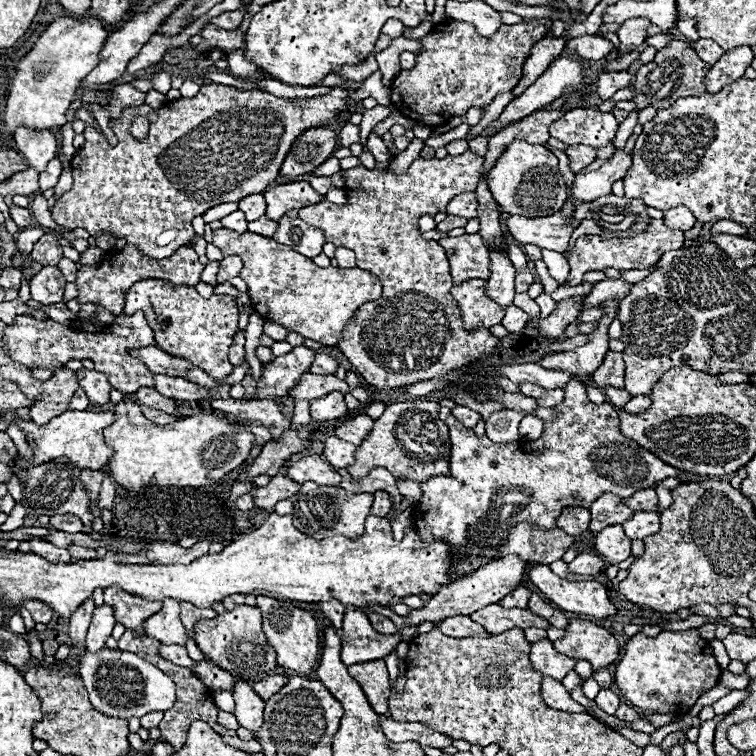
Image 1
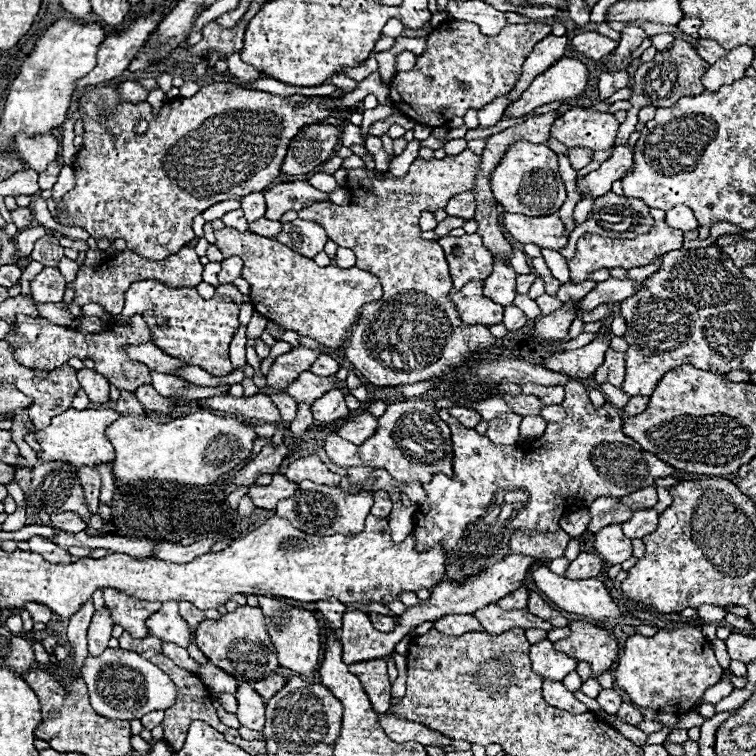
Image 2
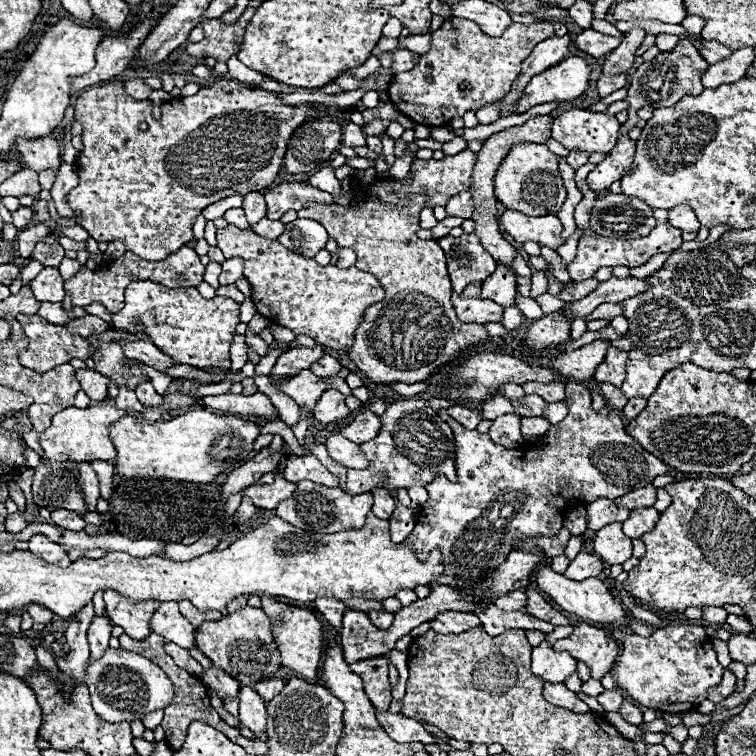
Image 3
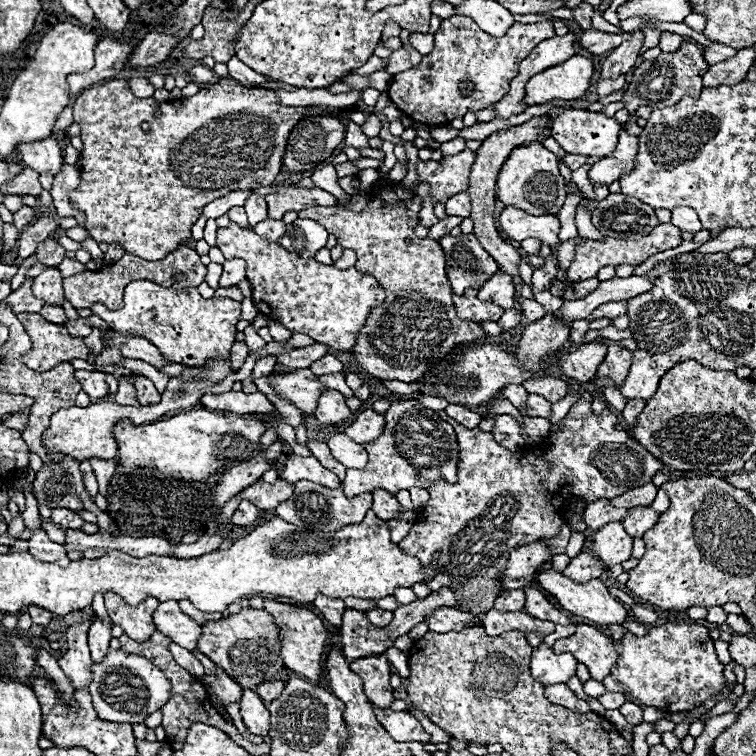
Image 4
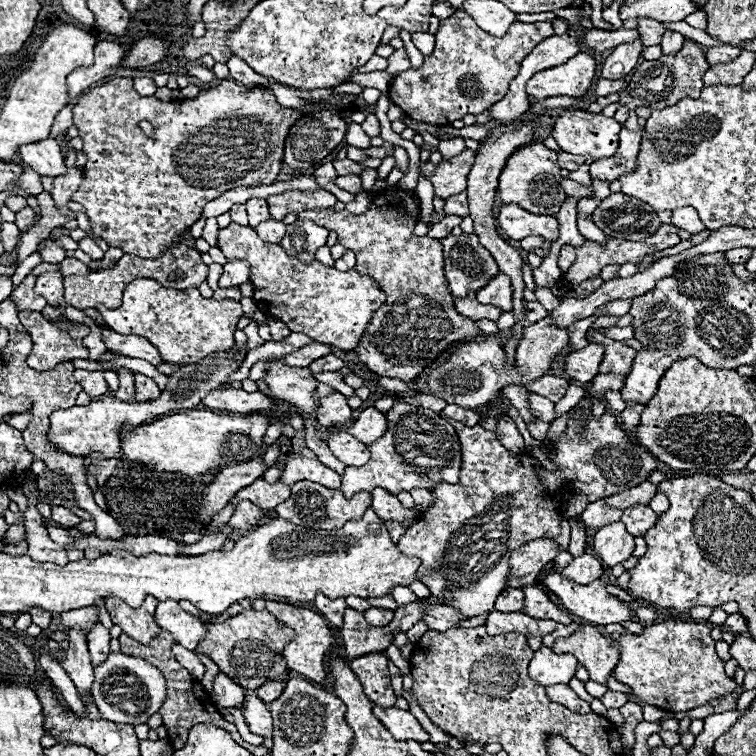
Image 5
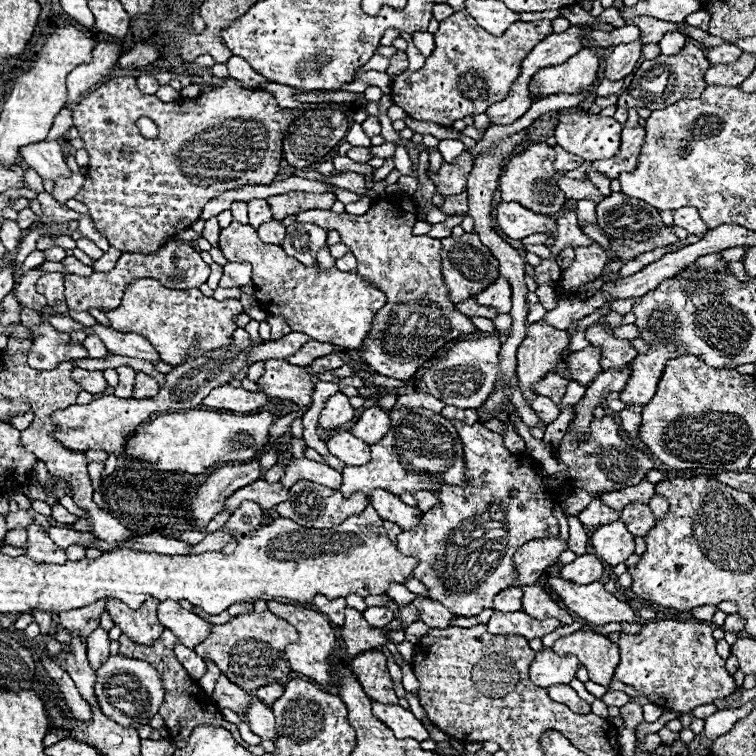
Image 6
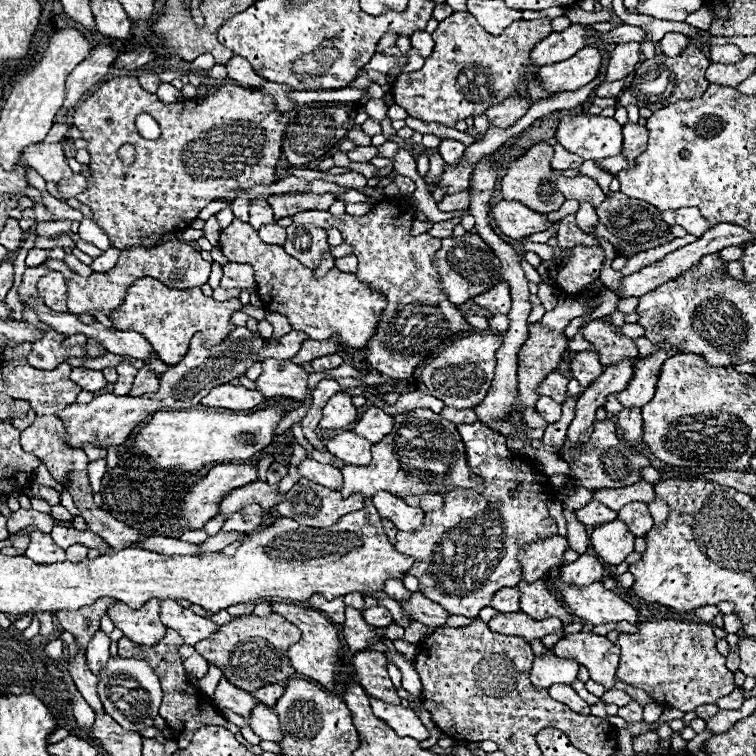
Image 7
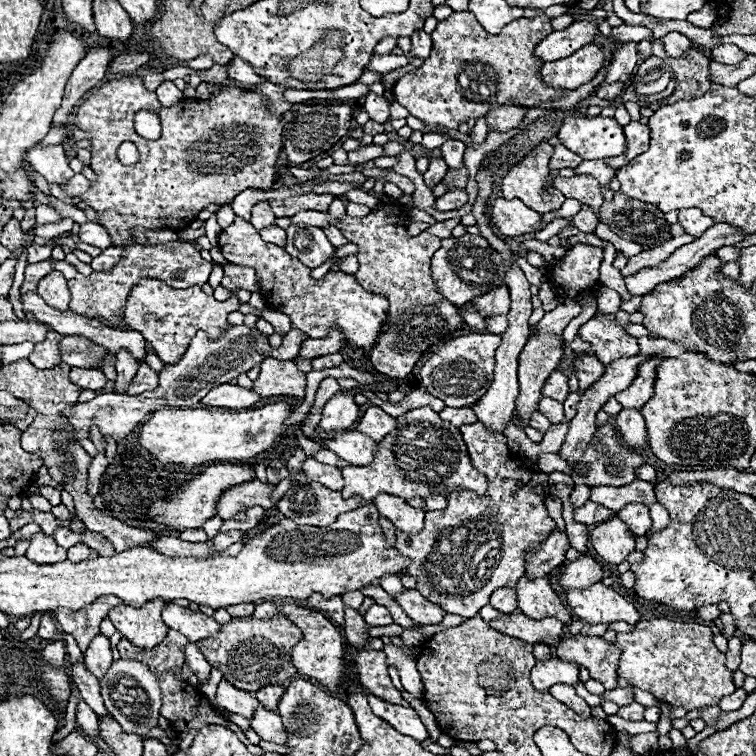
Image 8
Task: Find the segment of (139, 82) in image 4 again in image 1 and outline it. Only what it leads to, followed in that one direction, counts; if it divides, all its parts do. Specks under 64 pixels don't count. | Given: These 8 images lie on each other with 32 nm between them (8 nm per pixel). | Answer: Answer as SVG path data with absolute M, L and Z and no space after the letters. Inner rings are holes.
M128 82L116 86L114 88L114 98L110 102L110 116L118 116L122 108L136 106L136 104L144 102L144 98L146 98L146 92L140 92L138 88L130 86Z

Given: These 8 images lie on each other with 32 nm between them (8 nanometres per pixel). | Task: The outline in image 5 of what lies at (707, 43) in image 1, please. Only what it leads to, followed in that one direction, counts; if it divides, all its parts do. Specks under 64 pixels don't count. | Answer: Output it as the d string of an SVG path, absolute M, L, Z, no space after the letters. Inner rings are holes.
M720 44L714 48L706 50L706 58L710 64L720 64L720 62L728 62L734 60L736 56L740 56L740 48L738 46L730 46L730 44Z

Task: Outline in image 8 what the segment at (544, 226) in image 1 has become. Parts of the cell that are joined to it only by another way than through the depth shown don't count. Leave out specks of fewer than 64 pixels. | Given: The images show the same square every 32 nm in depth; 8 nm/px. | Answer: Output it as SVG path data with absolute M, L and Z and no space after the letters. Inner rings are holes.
M496 198L490 206L492 224L506 236L520 236L534 232L540 222L540 214L522 204L522 200Z

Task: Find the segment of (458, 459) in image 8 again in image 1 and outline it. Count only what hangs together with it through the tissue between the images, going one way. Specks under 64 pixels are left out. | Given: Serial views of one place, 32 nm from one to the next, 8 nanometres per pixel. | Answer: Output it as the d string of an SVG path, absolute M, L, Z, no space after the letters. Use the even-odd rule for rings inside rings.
M432 400L396 402L386 406L384 414L376 420L374 430L356 450L356 464L348 466L352 480L368 476L370 470L382 466L398 480L416 480L418 484L432 476L446 474L450 470L450 432L448 426L438 418L440 406Z

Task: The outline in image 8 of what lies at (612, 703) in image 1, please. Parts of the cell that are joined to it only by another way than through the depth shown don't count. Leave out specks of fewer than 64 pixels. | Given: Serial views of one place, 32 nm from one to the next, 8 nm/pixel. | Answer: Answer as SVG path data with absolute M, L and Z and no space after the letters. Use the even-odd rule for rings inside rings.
M614 688L614 690L606 690L604 698L610 702L616 702L618 706L628 706L634 702L634 688Z

